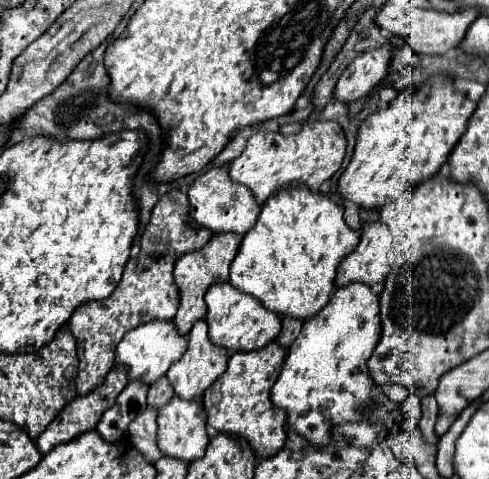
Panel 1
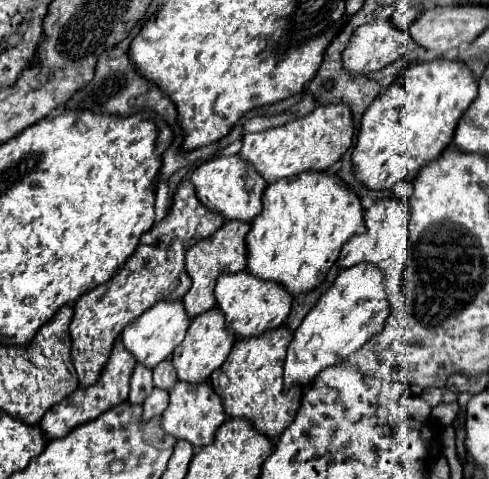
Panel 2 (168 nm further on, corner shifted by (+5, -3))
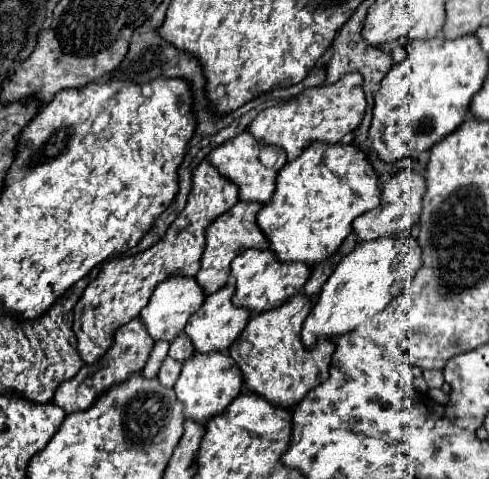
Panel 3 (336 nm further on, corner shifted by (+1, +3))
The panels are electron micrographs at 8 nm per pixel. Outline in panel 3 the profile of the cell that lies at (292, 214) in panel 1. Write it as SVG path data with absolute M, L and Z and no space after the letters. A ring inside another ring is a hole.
M312 142L302 150L298 158L286 162L278 174L276 192L268 204L258 212L258 226L270 238L270 250L284 262L306 262L308 266L316 266L332 256L344 238L352 232L352 222L358 214L380 206L380 188L378 176L368 160L368 154L360 150L354 142L350 144L328 144L328 142Z

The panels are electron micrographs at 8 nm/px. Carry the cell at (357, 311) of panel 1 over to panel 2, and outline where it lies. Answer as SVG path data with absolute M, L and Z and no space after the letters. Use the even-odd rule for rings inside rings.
M358 264L356 268L342 270L294 332L284 364L284 390L288 392L292 386L306 388L316 382L316 376L324 368L348 360L384 328L386 316L388 300L380 268L372 264Z

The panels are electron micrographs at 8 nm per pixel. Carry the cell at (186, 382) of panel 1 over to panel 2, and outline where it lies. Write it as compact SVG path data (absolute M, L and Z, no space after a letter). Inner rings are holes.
M218 308L196 316L188 326L184 342L172 354L172 364L178 374L178 380L188 382L188 384L208 382L212 372L218 370L226 362L232 344L234 344L234 336L228 332L228 328L224 328L224 316L220 316Z

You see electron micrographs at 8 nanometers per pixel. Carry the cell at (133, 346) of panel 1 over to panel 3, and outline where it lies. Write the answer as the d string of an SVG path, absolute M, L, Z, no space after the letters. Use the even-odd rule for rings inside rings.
M170 276L164 282L160 282L152 296L150 302L144 306L144 310L140 312L142 322L146 324L150 336L158 342L158 340L168 340L172 342L172 338L176 338L176 334L180 334L190 318L190 314L194 314L202 302L204 302L204 290L200 288L200 284L196 282L196 278L188 278L188 276Z

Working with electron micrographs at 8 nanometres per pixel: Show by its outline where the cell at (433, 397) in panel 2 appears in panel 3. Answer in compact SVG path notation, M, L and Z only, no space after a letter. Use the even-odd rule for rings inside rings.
M426 370L424 372L424 380L426 380L428 388L442 388L444 374L442 374L442 370Z

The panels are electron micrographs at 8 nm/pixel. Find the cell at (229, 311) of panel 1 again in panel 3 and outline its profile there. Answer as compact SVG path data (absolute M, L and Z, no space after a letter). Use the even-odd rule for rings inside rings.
M244 250L244 254L238 254L232 260L232 276L236 280L236 294L232 302L236 306L248 308L252 314L266 312L300 294L306 280L310 278L310 272L312 268L308 268L304 262L282 262L272 250Z

